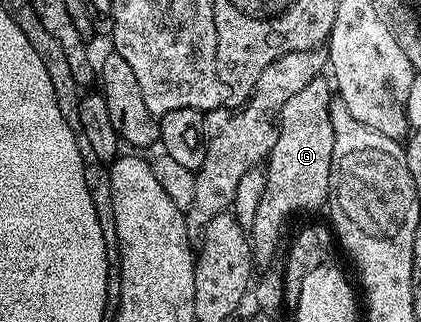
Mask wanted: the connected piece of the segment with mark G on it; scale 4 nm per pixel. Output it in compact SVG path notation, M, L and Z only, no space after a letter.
M324 76L316 77L311 79L311 83L307 83L307 87L303 87L303 91L298 91L297 94L291 95L291 99L287 99L287 103L283 103L279 114L279 120L277 122L277 138L275 139L275 147L269 152L267 158L267 168L265 174L267 175L267 187L263 187L263 199L259 199L259 207L255 211L255 223L247 230L247 236L251 242L251 248L253 250L253 259L258 266L269 267L274 264L275 259L273 256L277 253L277 248L281 245L281 236L285 233L285 224L289 221L289 216L292 213L301 213L304 209L317 209L326 204L329 199L329 176L331 175L331 155L333 154L333 148L335 147L335 131L331 127L331 111L329 108L332 107L335 100L335 89L328 80L325 82Z

